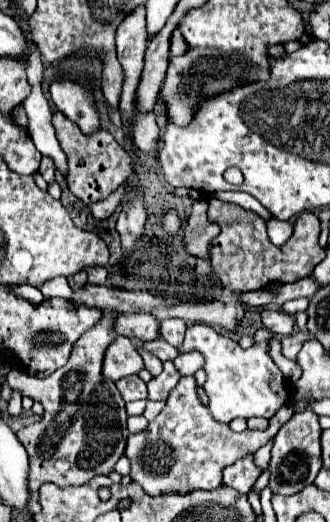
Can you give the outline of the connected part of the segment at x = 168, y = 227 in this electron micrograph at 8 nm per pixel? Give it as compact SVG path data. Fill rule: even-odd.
M169 209L165 213L165 217L161 219L161 227L167 231L169 237L175 237L179 233L179 229L181 229L181 217L179 217L179 213L175 209Z

